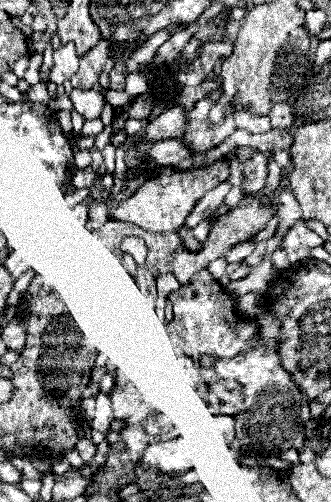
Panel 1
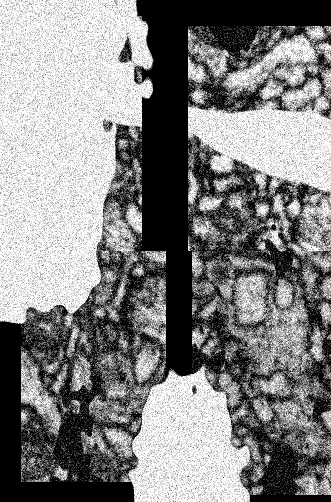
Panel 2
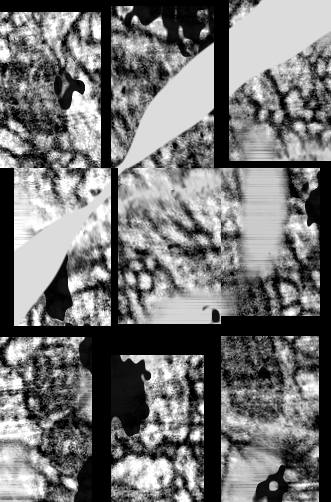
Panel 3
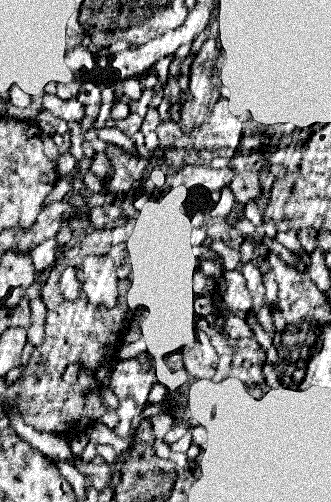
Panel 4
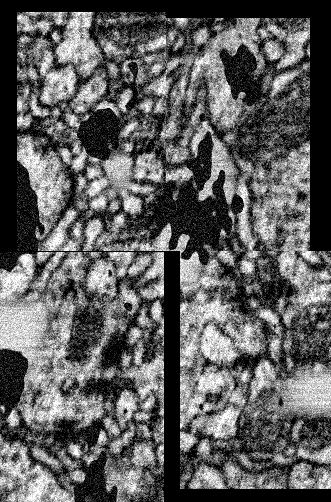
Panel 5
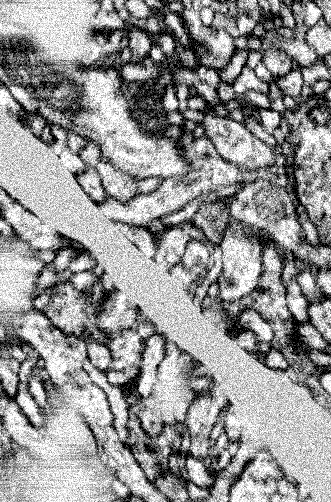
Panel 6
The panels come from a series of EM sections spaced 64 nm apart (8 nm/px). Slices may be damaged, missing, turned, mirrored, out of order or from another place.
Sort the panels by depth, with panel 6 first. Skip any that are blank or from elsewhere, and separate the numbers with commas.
6, 2, 4, 5, 1, 3

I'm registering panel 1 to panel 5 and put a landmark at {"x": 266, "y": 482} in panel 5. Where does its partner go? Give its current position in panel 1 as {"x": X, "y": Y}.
{"x": 268, "y": 483}

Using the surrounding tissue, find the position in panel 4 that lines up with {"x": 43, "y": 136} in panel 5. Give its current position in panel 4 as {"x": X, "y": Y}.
{"x": 27, "y": 124}

